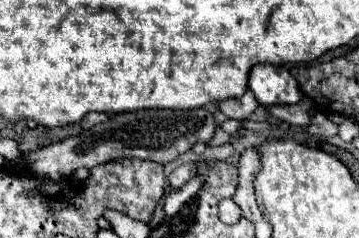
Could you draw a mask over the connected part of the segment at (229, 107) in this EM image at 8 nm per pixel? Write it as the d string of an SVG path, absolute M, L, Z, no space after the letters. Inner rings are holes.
M247 89L241 97L235 99L223 99L217 103L217 107L229 117L229 119L237 119L237 121L245 121L255 109L257 109L257 99L253 97L251 89Z

